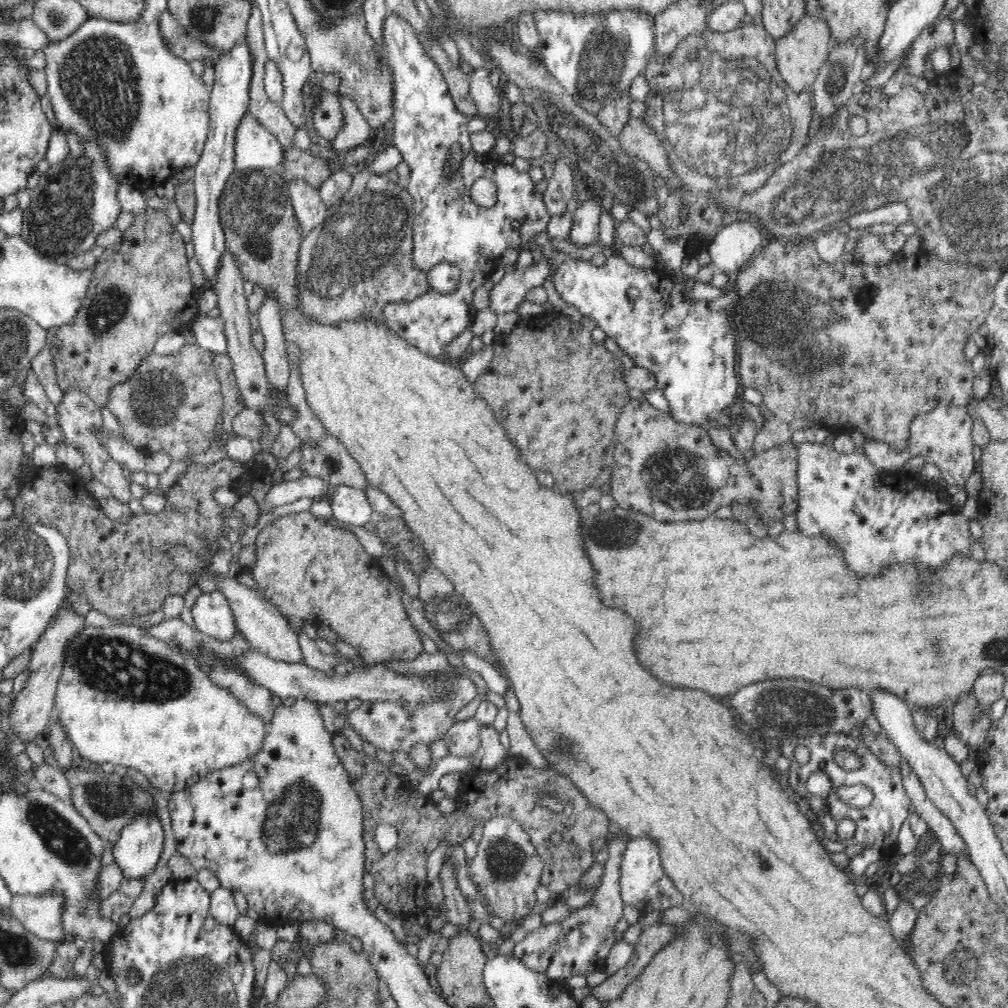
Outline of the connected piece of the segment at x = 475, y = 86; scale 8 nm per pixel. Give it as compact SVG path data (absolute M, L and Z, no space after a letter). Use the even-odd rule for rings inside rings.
M488 67L466 72L470 95L478 107L479 114L482 115L498 114L498 112L502 114L502 107L506 104L502 92L498 92L498 89L490 83L488 75L490 72Z

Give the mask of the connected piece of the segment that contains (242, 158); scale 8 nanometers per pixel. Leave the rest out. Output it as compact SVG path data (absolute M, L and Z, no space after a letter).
M244 113L236 130L235 168L238 170L279 170L285 148L252 113Z

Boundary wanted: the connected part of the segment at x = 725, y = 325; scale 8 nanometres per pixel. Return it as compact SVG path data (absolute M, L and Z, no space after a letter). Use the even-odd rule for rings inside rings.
M610 254L607 256L607 261L602 266L595 266L590 261L585 261L583 259L574 259L568 258L563 263L561 263L555 274L553 275L552 280L554 281L554 286L556 291L562 300L568 302L575 306L583 315L589 316L594 319L597 324L597 328L602 329L606 333L606 337L616 341L616 348L620 348L620 352L624 352L626 356L630 356L630 360L636 363L636 367L646 369L648 373L652 373L656 377L656 388L662 390L664 398L668 401L671 409L672 418L677 422L677 424L682 424L686 426L698 426L698 428L712 428L712 426L734 426L737 424L738 418L734 416L734 412L724 412L726 408L734 406L736 402L736 396L738 396L738 378L736 378L736 354L737 354L737 336L734 336L733 326L730 326L730 316L726 314L726 310L710 310L708 308L708 302L696 302L696 304L690 304L686 302L684 294L690 292L696 284L696 278L686 278L686 282L678 282L676 278L672 278L670 274L662 276L658 272L646 272L642 268L636 268L631 266L622 256ZM628 288L638 288L639 296L635 300L630 300L628 297Z

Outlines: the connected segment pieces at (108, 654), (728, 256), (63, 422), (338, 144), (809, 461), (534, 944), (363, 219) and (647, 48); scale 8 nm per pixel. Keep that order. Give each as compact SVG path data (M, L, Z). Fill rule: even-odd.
M122 623L106 628L90 625L84 626L84 631L76 635L74 640L71 640L70 651L67 653L67 662L64 664L64 670L62 676L60 676L59 688L53 708L54 712L57 712L62 727L66 729L66 735L68 735L70 743L72 743L76 753L80 754L80 758L100 765L110 763L114 766L122 764L127 768L136 768L146 776L152 786L160 788L167 795L196 784L210 772L226 767L235 767L238 764L253 760L259 754L260 748L262 748L264 736L267 733L267 721L258 713L253 713L239 697L234 696L231 689L217 685L211 677L202 671L202 668L199 668L194 662L189 662L189 659L185 658L184 654L177 654L176 650L169 650L169 647L166 646L166 641L170 640L160 640L149 636L147 628Z
M740 219L721 227L708 242L707 250L717 270L735 275L764 245L762 231L750 220Z
M70 390L64 394L64 398L58 406L54 407L53 415L56 416L57 424L62 430L64 437L61 438L65 444L70 444L78 449L82 454L86 464L90 467L92 475L98 482L106 485L112 492L112 496L121 503L130 502L130 484L125 480L123 474L123 464L112 458L112 455L106 451L106 447L98 441L96 433L92 428L100 428L104 426L102 421L102 412L100 406L97 406L84 392L81 390Z
M339 99L343 109L343 130L330 142L330 154L344 156L349 149L370 141L371 128L361 112L346 99Z
M803 442L797 446L799 456L799 499L796 524L808 536L823 534L846 553L847 564L856 573L880 573L893 561L918 561L931 566L944 564L949 553L970 555L968 519L947 500L940 500L930 483L913 478L905 470L880 470L872 465L870 457L854 451L840 454L833 445Z
M622 831L609 838L607 850L608 860L604 864L603 875L599 888L589 905L569 910L570 913L564 920L556 924L541 924L538 929L532 930L522 941L516 943L513 954L528 969L544 973L550 979L564 982L572 976L587 976L591 972L605 968L607 957L612 946L618 940L615 931L616 923L623 917L624 901L621 898L621 863L627 844L632 839Z
M367 169L360 172L355 172L353 175L353 183L344 196L336 204L327 207L327 215L324 220L305 234L302 242L299 244L299 255L297 256L297 284L294 285L294 290L297 291L297 304L293 306L291 314L297 318L301 325L307 326L335 326L340 322L374 322L384 323L384 307L390 303L407 303L413 301L421 293L425 293L429 289L427 272L415 268L414 260L412 260L412 252L414 251L413 236L413 196L398 183L393 183L385 175L377 176L372 174Z
M550 9L532 12L538 34L538 48L548 72L565 88L573 98L573 104L597 115L601 108L629 90L632 80L645 71L656 48L654 18L640 9L602 11L601 13L576 13L574 10Z

